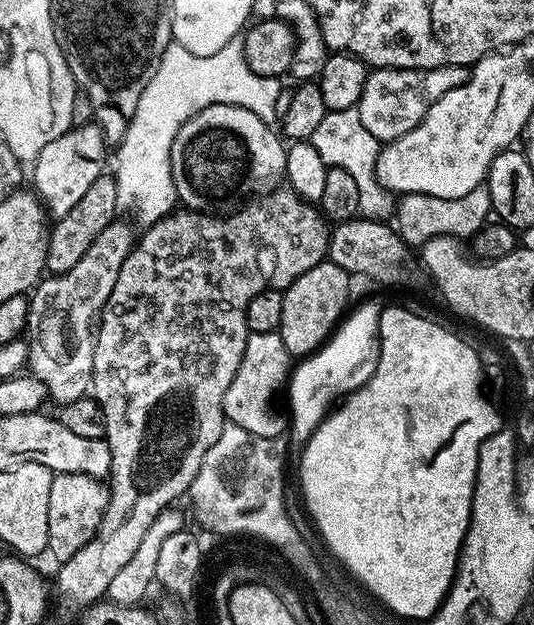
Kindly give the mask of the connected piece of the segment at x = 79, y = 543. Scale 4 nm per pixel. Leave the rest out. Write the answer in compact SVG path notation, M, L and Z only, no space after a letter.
M83 473L54 474L51 481L51 498L47 505L47 537L48 554L57 558L58 564L66 563L99 529L103 521L103 513L109 504L108 486L100 478L84 475Z

